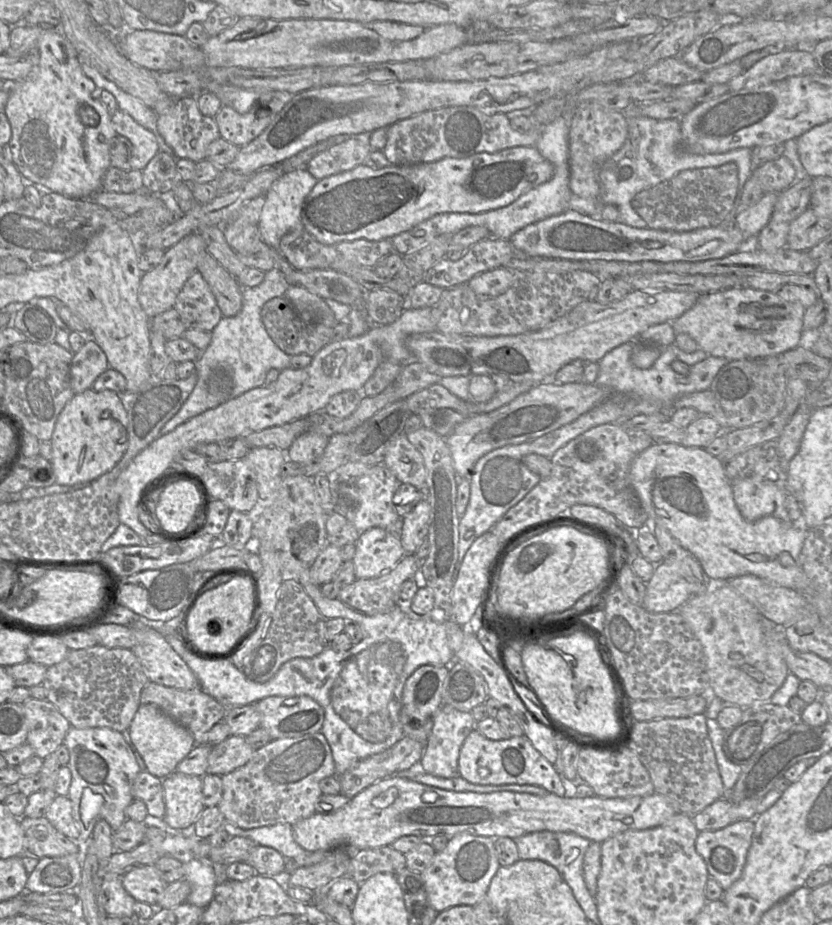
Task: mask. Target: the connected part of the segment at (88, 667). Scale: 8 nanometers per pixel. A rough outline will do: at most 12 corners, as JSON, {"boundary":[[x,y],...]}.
{"boundary":[[131,649],[69,650],[42,685],[72,727],[129,729],[149,682]]}

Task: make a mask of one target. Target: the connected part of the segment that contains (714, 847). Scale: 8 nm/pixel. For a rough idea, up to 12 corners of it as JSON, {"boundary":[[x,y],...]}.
{"boundary":[[755,819],[699,832],[696,851],[724,891],[742,874]]}

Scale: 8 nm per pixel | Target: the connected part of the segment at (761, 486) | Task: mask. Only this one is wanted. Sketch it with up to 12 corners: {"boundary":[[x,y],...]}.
{"boundary":[[751,476],[733,484],[735,504],[749,522],[773,516],[793,522],[784,487]]}

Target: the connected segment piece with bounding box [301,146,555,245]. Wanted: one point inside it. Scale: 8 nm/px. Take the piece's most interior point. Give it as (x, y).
(364, 203)

